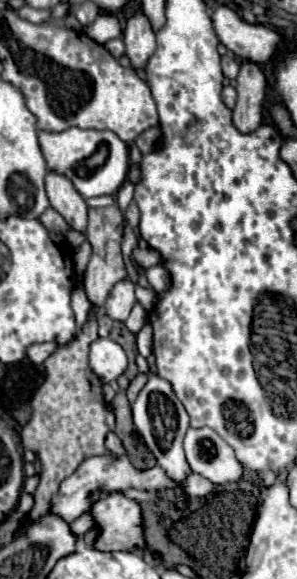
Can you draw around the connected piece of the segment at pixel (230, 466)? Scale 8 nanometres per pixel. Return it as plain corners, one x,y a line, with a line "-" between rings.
190,427
184,437
184,451
190,469
218,485
242,477
242,465
234,457
234,449
210,427

